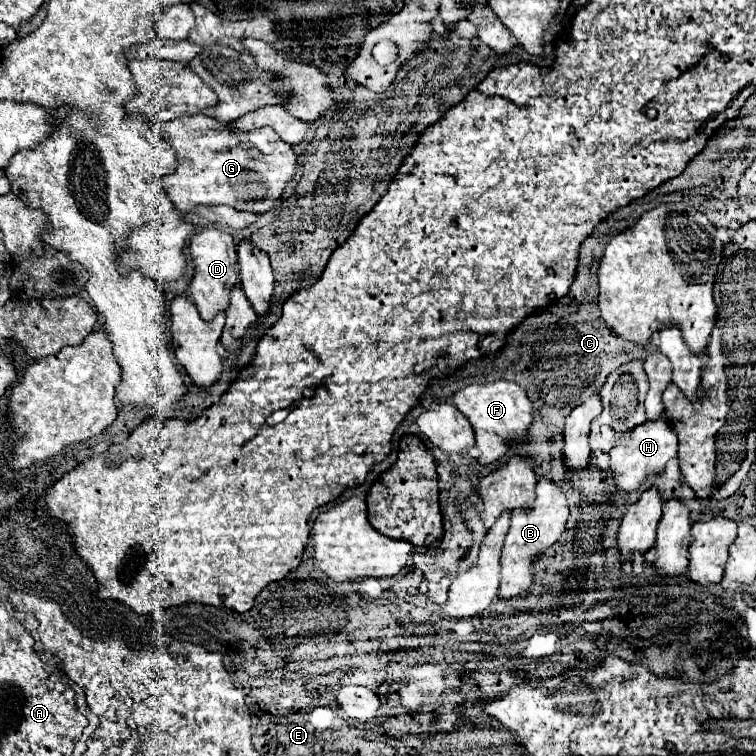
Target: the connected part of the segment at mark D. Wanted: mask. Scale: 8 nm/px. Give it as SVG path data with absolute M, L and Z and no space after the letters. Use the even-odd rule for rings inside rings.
M206 228L198 234L194 234L190 242L190 256L194 264L194 276L190 280L188 294L192 302L196 304L202 320L210 322L218 312L224 312L230 304L230 292L234 286L240 284L240 272L238 272L238 254L236 244L230 234L218 230L218 228Z

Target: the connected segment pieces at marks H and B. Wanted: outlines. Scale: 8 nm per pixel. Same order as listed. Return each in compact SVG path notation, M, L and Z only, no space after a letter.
M662 416L662 420L658 420L658 422L644 422L642 426L634 428L634 432L624 434L622 444L616 446L614 450L610 450L610 472L612 472L618 492L630 494L630 492L638 490L640 484L648 476L662 474L666 468L666 462L676 456L678 438L674 436L674 428L670 428L668 424L670 422L666 420L666 416Z
M540 478L538 486L536 486L536 498L534 498L534 506L530 508L530 512L512 512L512 520L510 520L510 530L506 534L504 540L504 548L502 548L502 578L500 578L500 588L498 588L498 596L504 600L516 598L516 596L526 596L532 590L534 584L534 562L546 552L546 548L550 548L552 544L556 544L566 528L566 520L568 520L568 504L566 504L566 496L560 490L558 484Z

